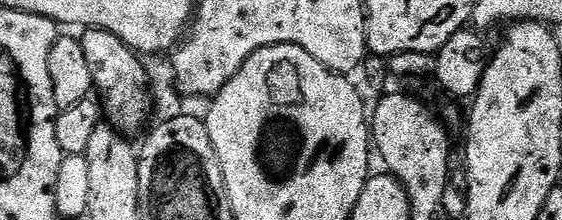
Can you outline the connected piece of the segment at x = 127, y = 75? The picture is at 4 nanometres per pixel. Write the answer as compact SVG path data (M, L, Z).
M83 30L80 42L84 49L84 57L88 61L88 73L92 75L93 90L99 99L105 122L120 135L134 137L134 134L142 126L145 128L152 119L151 81L146 75L139 52L124 45L120 37L107 31Z

